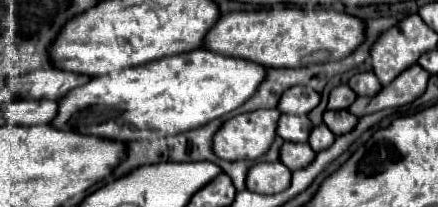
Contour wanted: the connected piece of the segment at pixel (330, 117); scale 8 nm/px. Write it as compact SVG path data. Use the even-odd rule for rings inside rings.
M326 110L324 112L324 124L338 136L338 134L346 134L354 128L356 124L356 116L352 116L348 110Z

